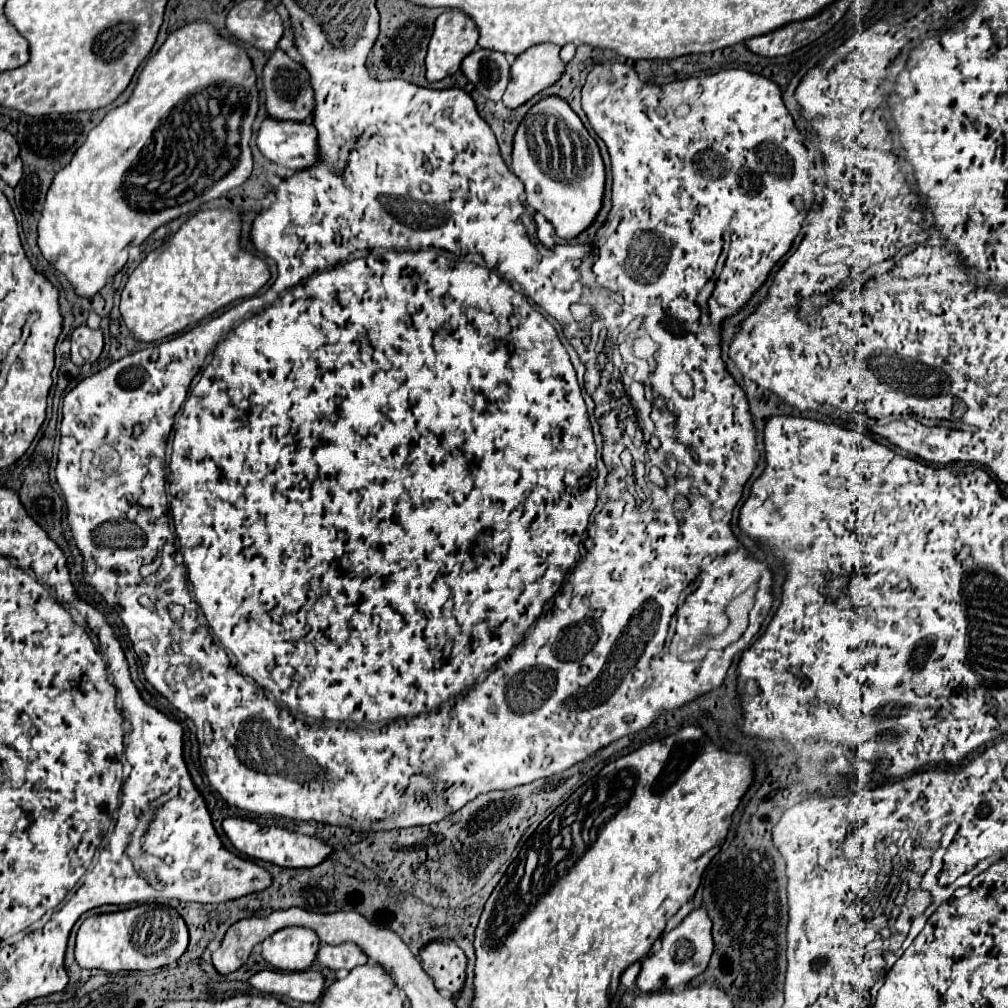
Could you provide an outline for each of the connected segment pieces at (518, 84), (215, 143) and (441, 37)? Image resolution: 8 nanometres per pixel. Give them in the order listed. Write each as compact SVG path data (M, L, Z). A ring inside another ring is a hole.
M539 44L517 56L511 66L511 82L503 94L507 108L519 108L535 94L553 86L565 72L565 62L559 58L557 44Z
M195 20L195 22L187 22L183 28L175 30L169 34L169 38L165 40L165 44L157 50L155 56L151 56L139 76L139 84L131 96L131 100L115 110L111 110L87 136L85 144L75 152L73 160L69 162L69 166L65 166L63 170L59 170L55 174L55 180L51 184L51 192L47 192L47 200L45 200L45 208L39 220L39 240L37 246L43 252L43 256L59 270L67 276L67 280L75 286L75 294L77 296L85 296L91 298L95 296L107 282L107 276L117 274L125 262L127 262L127 254L131 246L141 246L147 236L157 230L161 224L167 224L183 214L195 212L203 202L215 200L223 194L227 194L229 190L241 186L253 172L253 152L251 152L251 132L253 132L253 122L257 118L259 112L259 86L257 86L257 74L253 72L253 62L249 58L249 54L237 46L231 40L225 40L217 28L207 22L207 20Z
M461 10L443 12L433 30L429 52L425 58L427 80L443 80L459 70L463 58L477 46L477 24Z

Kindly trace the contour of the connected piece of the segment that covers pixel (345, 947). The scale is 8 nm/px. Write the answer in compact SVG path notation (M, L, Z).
M347 942L347 944L337 944L337 946L321 944L319 954L317 954L317 960L323 962L331 970L339 970L339 968L353 970L355 966L367 964L369 958L365 956L365 952L359 946Z

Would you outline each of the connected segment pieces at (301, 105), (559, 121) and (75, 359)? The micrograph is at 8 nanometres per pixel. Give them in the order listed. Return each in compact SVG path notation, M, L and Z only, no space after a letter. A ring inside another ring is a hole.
M283 50L273 52L265 70L263 70L263 88L267 94L267 114L271 118L289 120L289 122L305 122L313 116L313 88L309 86L309 72L293 62Z
M545 98L533 106L517 128L513 144L513 172L525 184L525 200L543 214L563 240L587 230L603 204L605 166L595 138L561 98Z
M77 326L71 334L71 362L83 366L85 362L95 362L103 350L103 332L89 326Z

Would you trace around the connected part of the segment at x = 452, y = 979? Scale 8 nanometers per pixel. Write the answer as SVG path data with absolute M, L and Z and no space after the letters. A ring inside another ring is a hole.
M435 940L419 954L421 966L435 980L437 990L457 994L463 990L467 978L467 956L453 940Z

